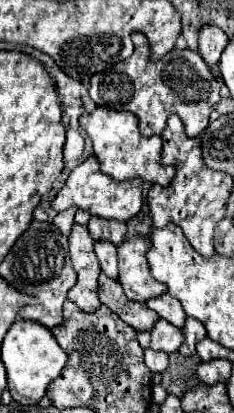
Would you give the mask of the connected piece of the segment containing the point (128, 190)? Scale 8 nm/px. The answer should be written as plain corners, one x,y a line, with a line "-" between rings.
89,156
85,162
81,162
77,168
73,168
65,186
57,192
57,196
51,202
51,206
57,212
77,206
77,208
89,210
95,216
115,218
121,222
127,222
129,218
133,218
141,210
141,204
143,204
143,180
129,180
129,182
111,180
111,176
107,176
99,170
99,160
95,156

